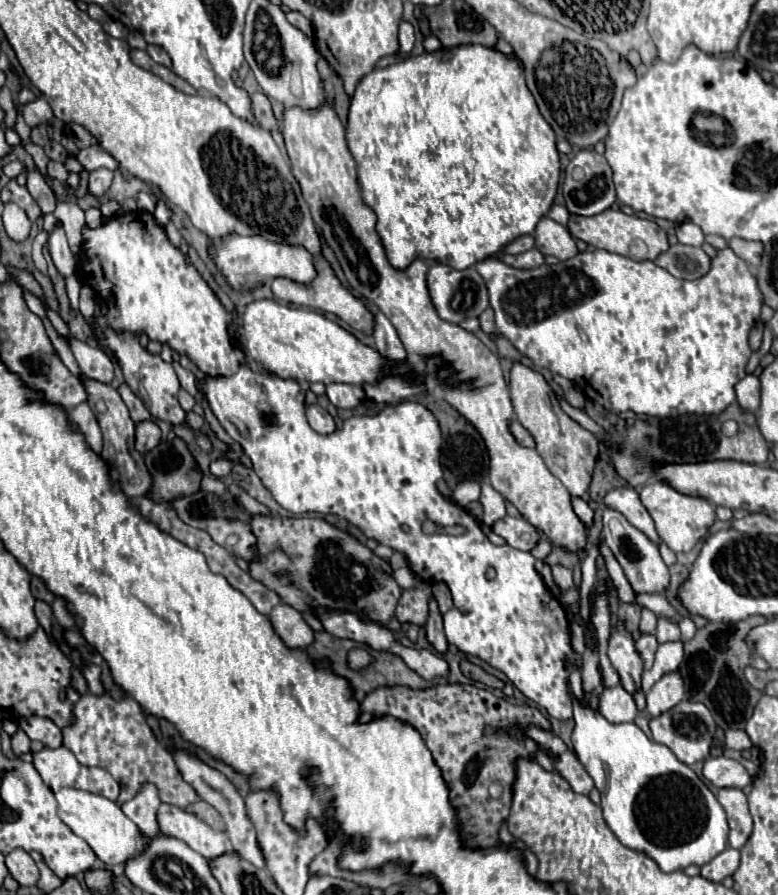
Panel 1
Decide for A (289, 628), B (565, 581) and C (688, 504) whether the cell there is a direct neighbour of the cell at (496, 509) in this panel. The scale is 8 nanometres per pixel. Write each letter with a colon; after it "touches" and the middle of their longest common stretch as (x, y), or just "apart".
A: apart
B: apart
C: apart

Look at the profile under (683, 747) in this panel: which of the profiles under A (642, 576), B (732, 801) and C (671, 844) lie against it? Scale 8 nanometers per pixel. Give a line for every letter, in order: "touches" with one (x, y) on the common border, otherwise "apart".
A: apart
B: apart
C: touches (670, 751)

